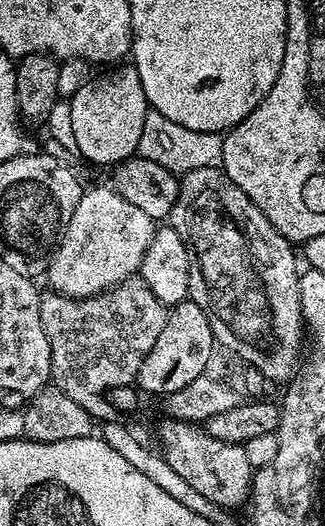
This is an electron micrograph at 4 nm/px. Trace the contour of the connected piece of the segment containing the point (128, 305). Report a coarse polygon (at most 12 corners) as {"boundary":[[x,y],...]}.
{"boundary":[[143,278],[41,293],[51,381],[102,422],[169,309]]}

